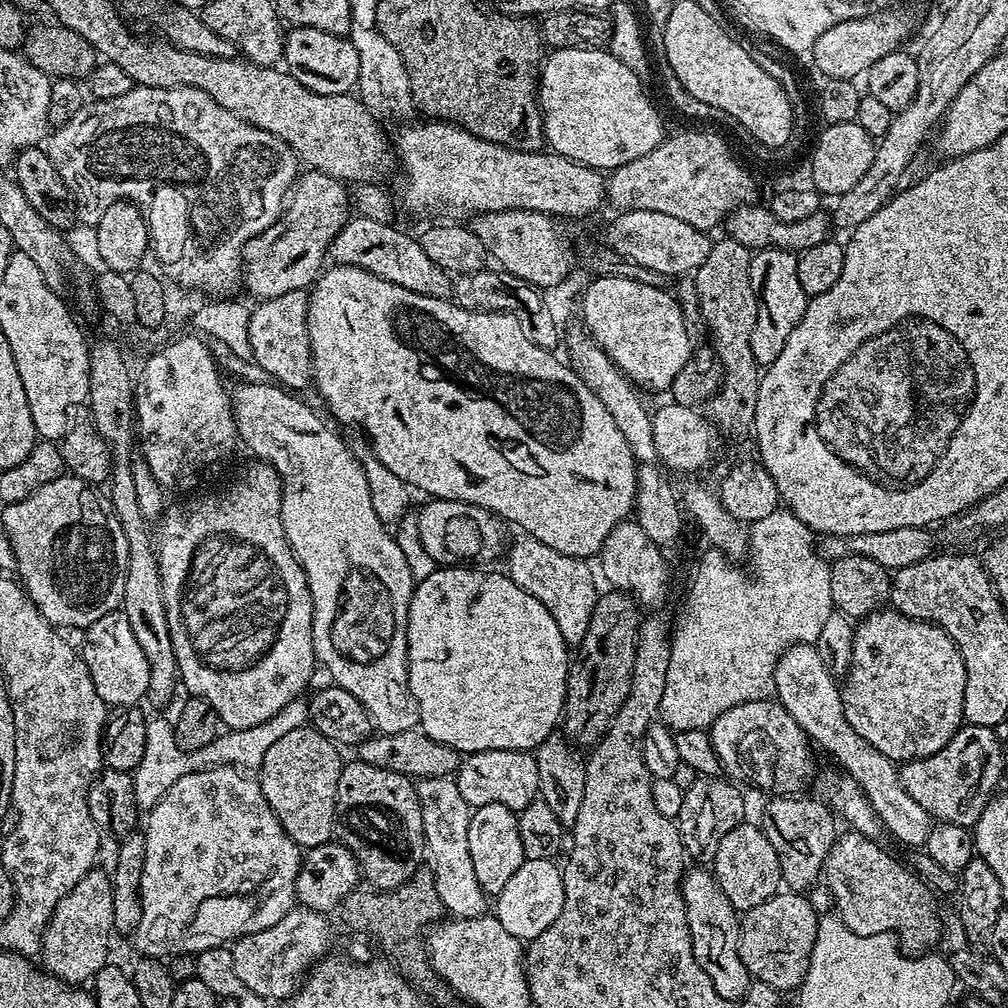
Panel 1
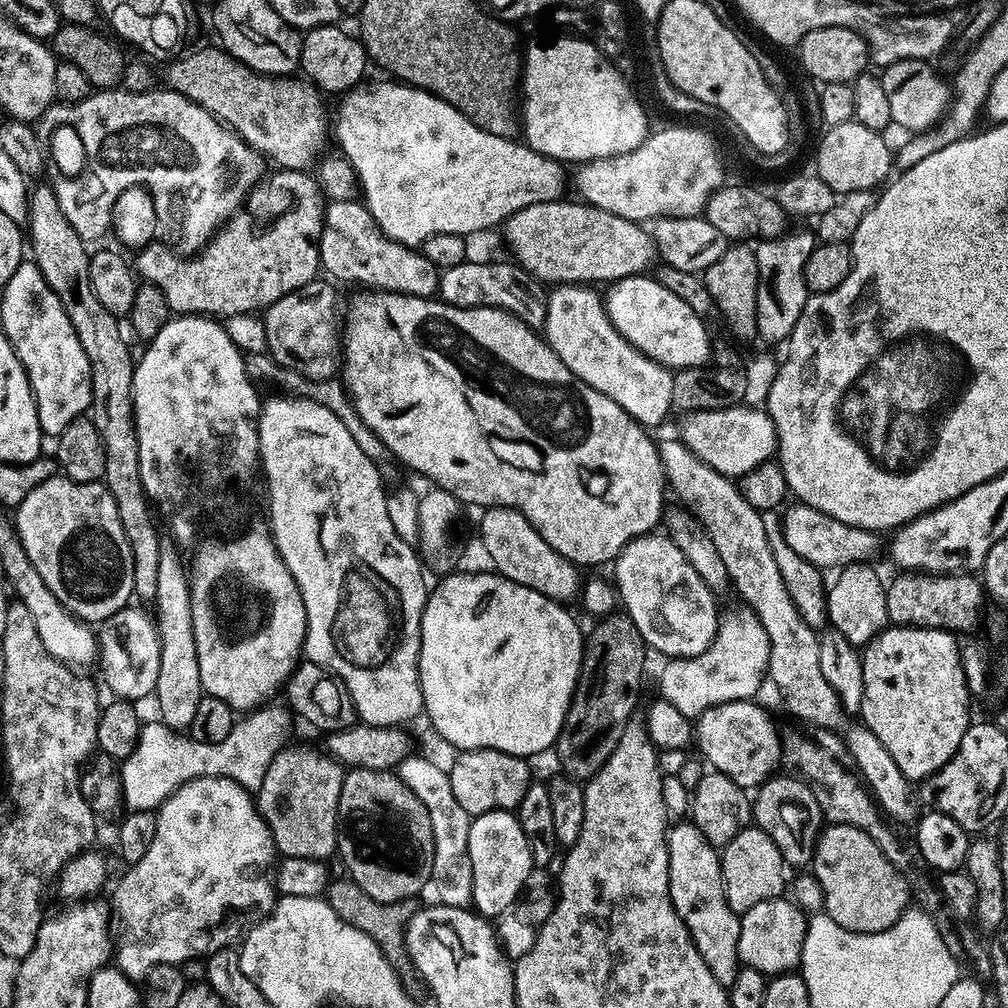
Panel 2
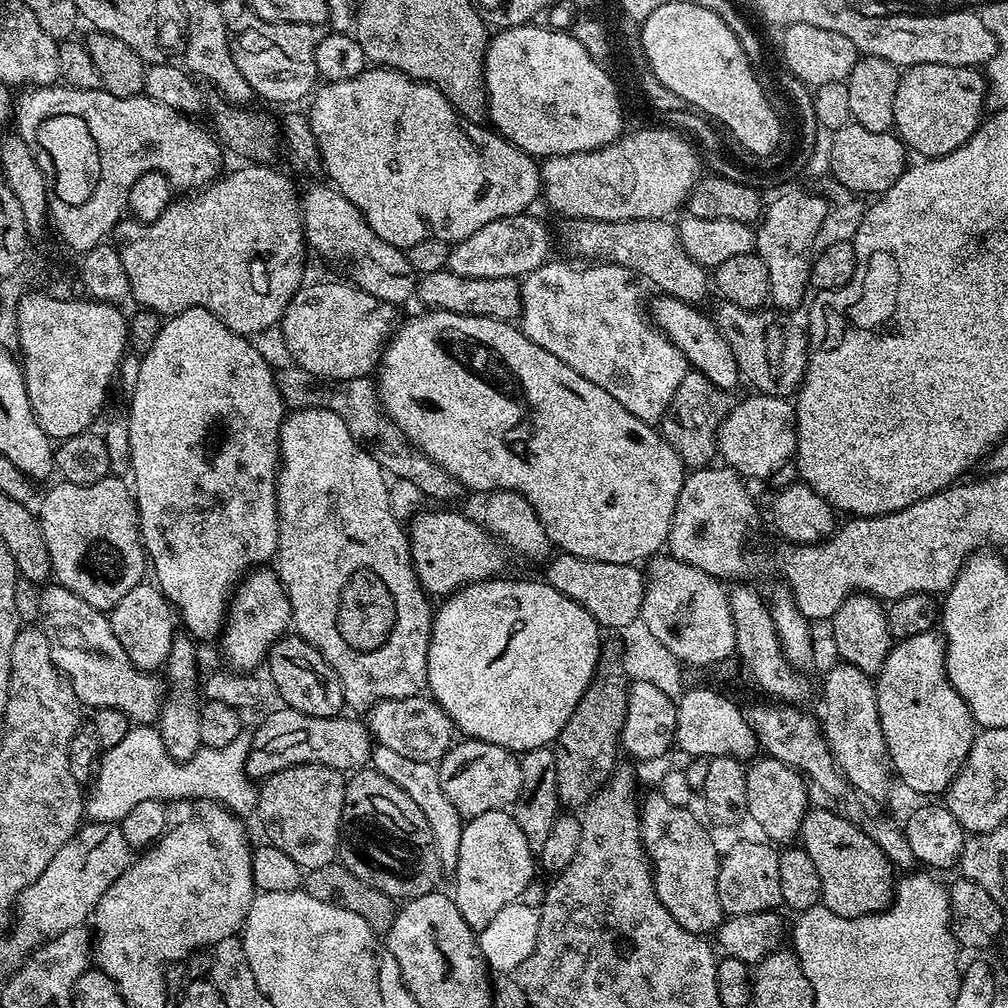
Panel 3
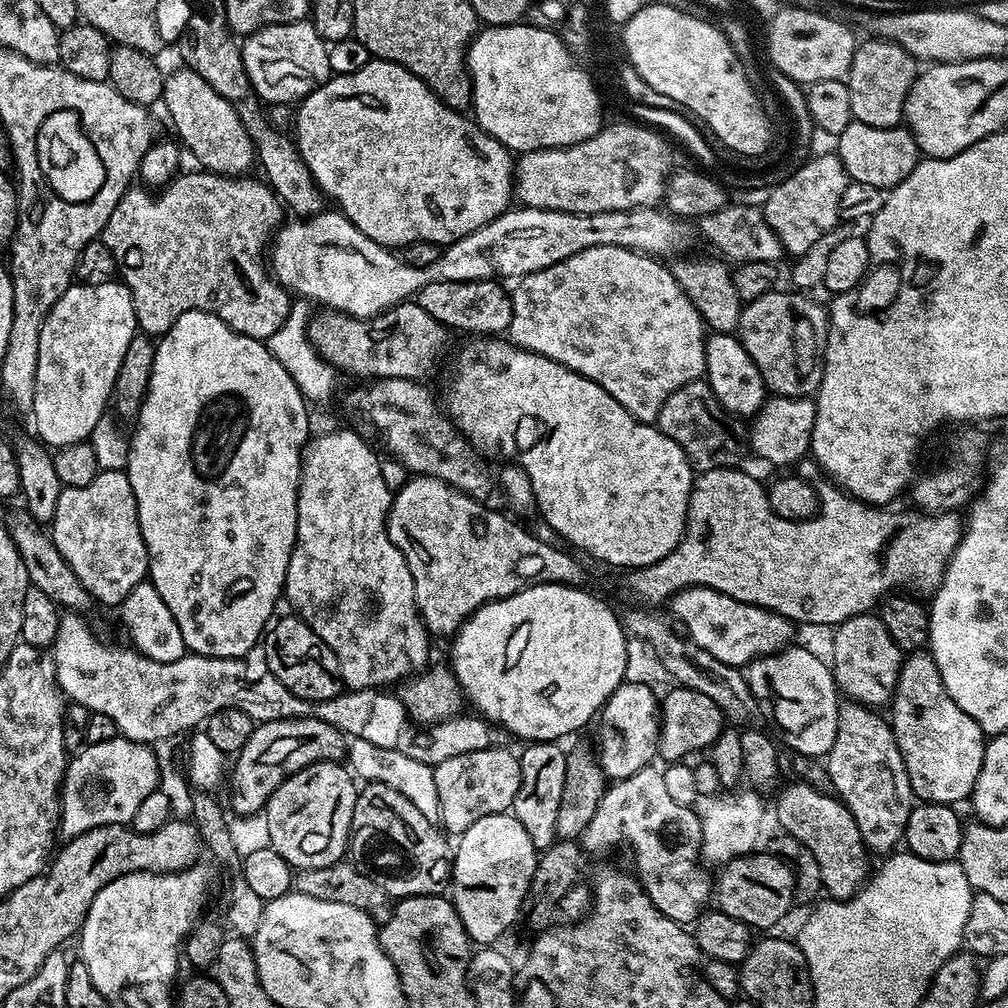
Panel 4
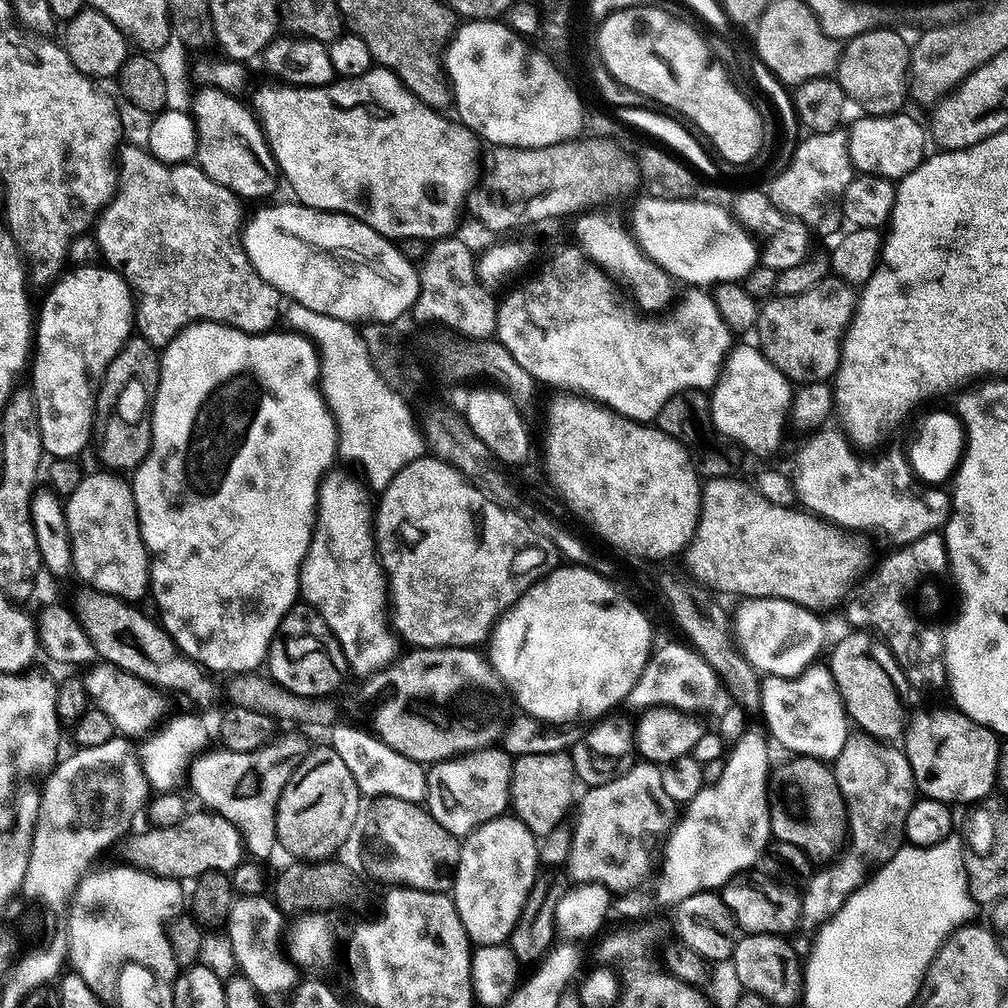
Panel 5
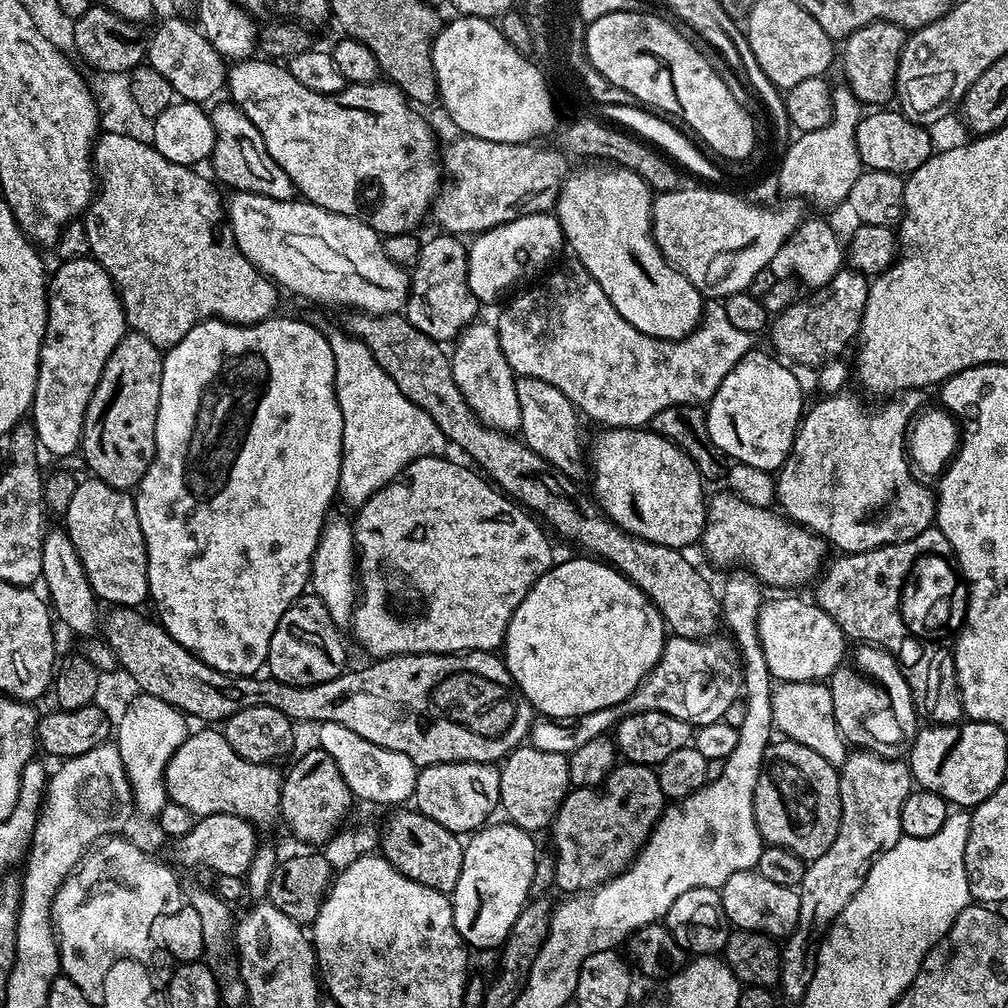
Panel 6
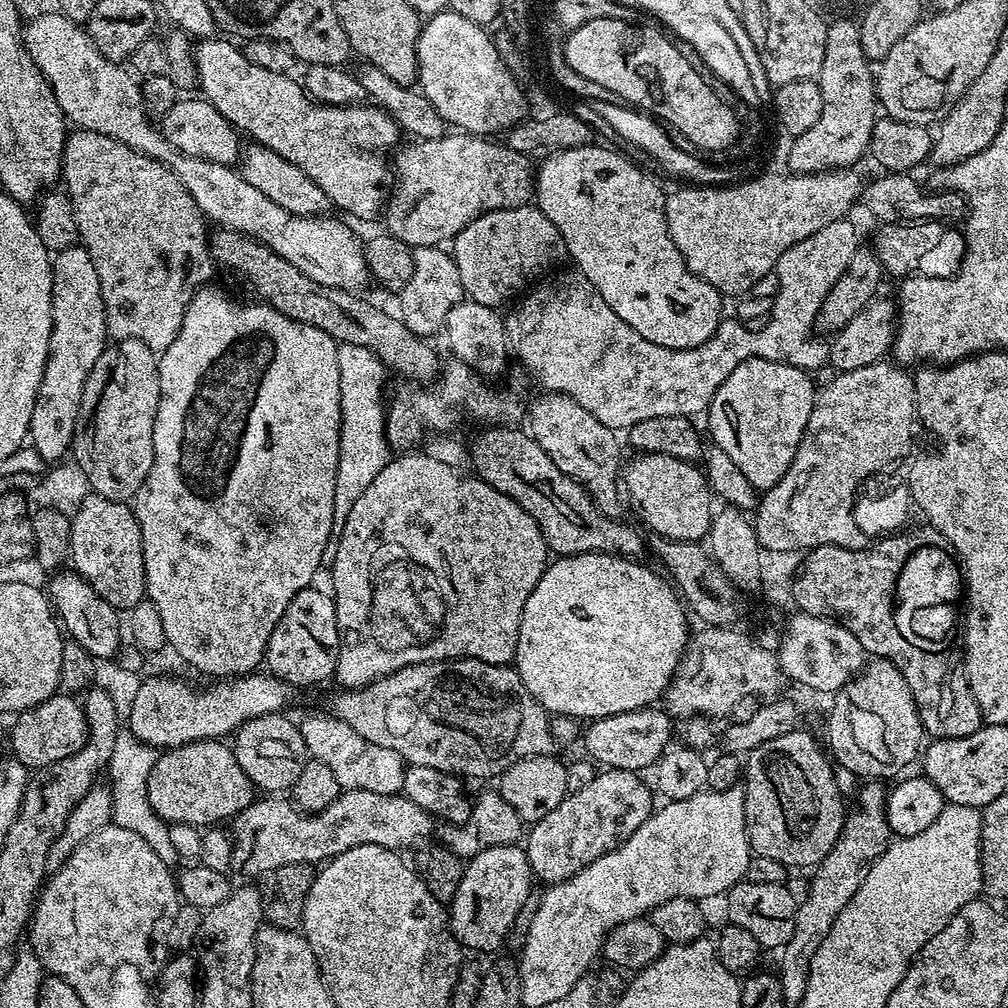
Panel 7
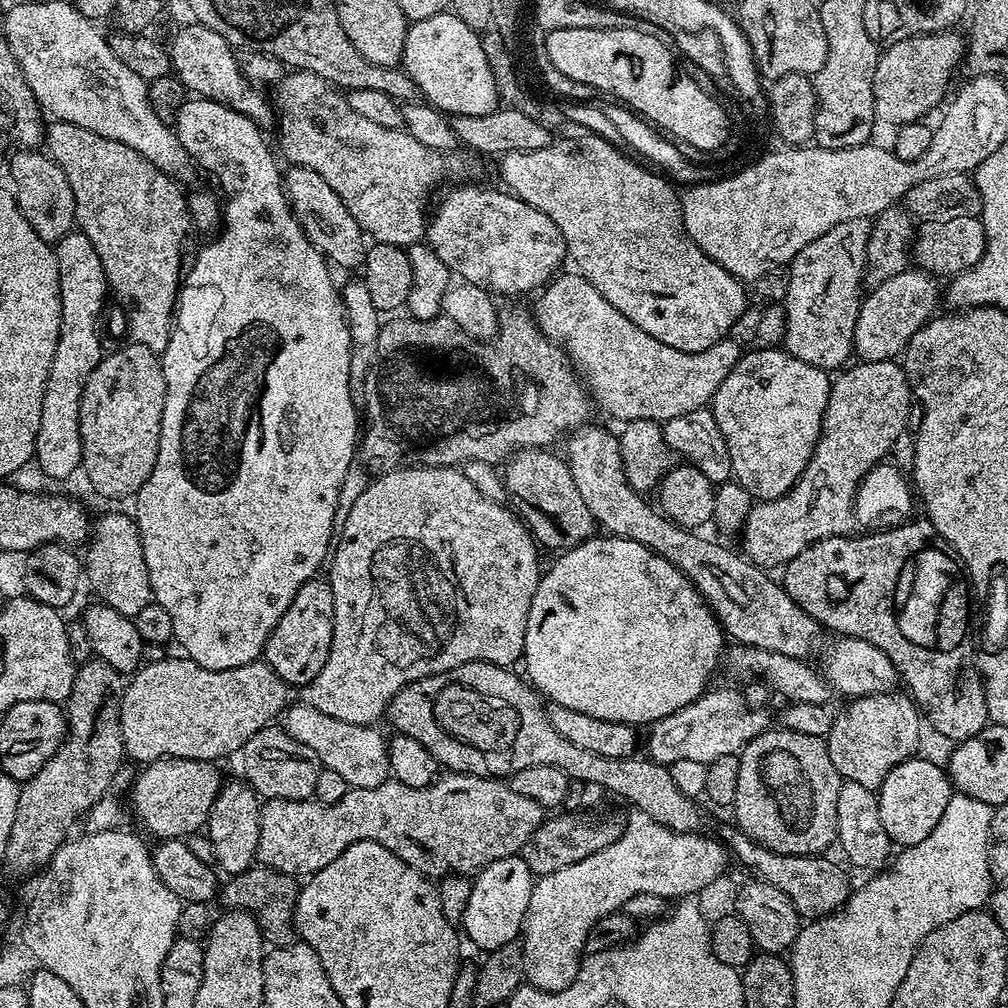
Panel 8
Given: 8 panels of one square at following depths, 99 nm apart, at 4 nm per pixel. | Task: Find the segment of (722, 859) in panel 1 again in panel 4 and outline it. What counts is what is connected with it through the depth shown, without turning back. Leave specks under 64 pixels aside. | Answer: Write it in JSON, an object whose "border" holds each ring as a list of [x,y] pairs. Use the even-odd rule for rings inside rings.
{"border":[[[756,850],[747,856],[729,860],[719,869],[720,877],[714,880],[714,904],[719,911],[730,914],[738,922],[748,925],[749,929],[772,928],[794,905],[794,889],[792,887],[792,872],[787,864],[783,864],[777,856],[767,850]]]}

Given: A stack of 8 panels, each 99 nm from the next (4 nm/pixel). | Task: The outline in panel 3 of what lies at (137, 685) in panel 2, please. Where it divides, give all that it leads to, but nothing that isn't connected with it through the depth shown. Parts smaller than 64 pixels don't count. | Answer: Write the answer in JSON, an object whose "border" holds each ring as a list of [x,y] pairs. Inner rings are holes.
{"border":[[[141,582],[122,601],[109,611],[109,620],[114,636],[127,650],[133,667],[144,671],[157,671],[167,663],[170,646],[176,635],[176,616],[172,606],[159,588],[150,582]]]}

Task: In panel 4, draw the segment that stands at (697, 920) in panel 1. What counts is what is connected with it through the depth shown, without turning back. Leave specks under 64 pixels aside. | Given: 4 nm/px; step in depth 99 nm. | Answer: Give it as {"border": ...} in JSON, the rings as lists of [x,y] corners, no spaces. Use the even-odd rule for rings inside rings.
{"border":[[[656,766],[638,770],[630,778],[609,783],[594,818],[582,835],[582,848],[588,852],[608,852],[619,844],[632,847],[635,875],[644,892],[666,914],[685,926],[691,925],[710,900],[710,876],[700,869],[702,857],[700,816],[692,808],[678,806],[666,790],[663,771]]]}

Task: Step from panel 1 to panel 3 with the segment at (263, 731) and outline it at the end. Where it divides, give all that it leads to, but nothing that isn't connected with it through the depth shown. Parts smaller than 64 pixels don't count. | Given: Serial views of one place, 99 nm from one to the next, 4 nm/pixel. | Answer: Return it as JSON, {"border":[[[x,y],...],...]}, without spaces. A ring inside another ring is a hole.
{"border":[[[129,727],[126,738],[118,746],[107,749],[95,766],[86,792],[87,819],[98,824],[114,824],[126,818],[129,810],[141,802],[192,800],[195,796],[200,802],[222,804],[235,816],[251,817],[258,806],[257,785],[244,770],[251,749],[251,735],[242,734],[221,748],[201,746],[188,761],[178,762],[166,752],[155,727]]]}

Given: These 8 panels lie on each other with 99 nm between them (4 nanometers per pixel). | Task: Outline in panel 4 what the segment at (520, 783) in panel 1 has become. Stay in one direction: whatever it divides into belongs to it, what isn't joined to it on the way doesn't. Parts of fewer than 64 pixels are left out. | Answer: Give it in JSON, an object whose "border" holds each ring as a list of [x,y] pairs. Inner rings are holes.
{"border":[[[505,746],[474,750],[470,754],[458,754],[454,758],[446,758],[446,762],[433,767],[434,787],[438,790],[440,824],[445,833],[465,832],[470,826],[474,826],[474,822],[478,822],[478,818],[493,816],[499,812],[507,813],[511,809],[520,785],[520,758],[515,751],[512,753],[510,749],[511,747]]]}

